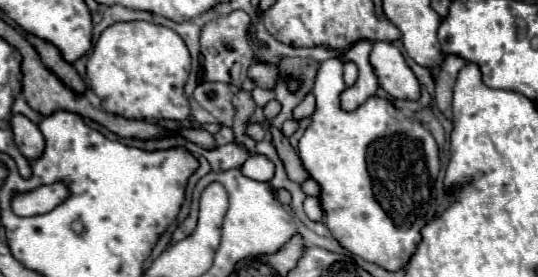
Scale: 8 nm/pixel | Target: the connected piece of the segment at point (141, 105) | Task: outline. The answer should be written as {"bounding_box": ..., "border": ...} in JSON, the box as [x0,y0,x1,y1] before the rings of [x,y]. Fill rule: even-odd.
{"bounding_box":[86,21,192,119],"border":[[[130,21],[110,25],[94,45],[86,75],[90,89],[102,99],[102,109],[128,119],[172,119],[190,117],[190,101],[184,95],[192,59],[182,37],[162,25]]]}

